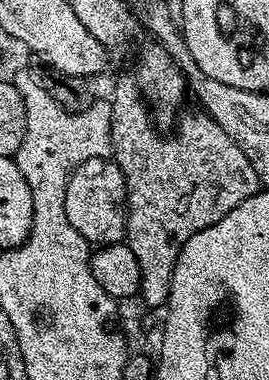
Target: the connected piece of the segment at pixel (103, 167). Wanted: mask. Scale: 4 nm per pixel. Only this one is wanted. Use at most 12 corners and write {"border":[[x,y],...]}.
{"border":[[110,158],[85,161],[65,215],[91,245],[124,242],[127,182]]}

